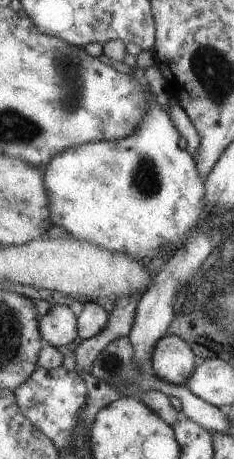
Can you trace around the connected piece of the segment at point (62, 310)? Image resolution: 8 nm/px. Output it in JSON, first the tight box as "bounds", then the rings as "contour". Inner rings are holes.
{"bounds":[40,304,80,347],"contour":[[[63,304],[50,306],[47,314],[41,317],[40,330],[49,344],[59,347],[69,347],[80,337],[78,316]]]}

